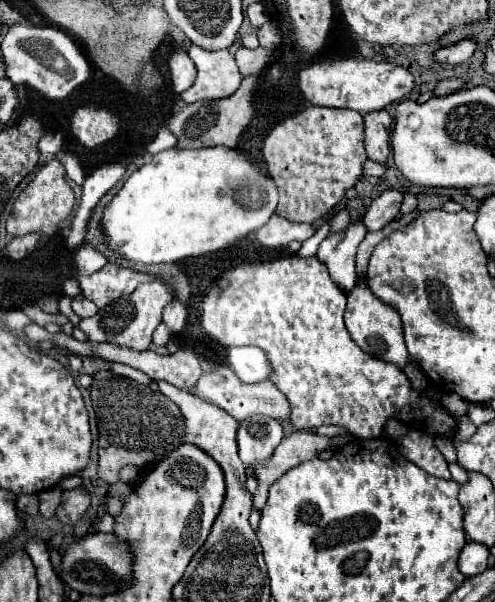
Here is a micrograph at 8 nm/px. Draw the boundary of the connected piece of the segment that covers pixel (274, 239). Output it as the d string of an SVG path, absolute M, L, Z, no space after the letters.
M272 215L272 219L256 233L256 239L264 247L280 247L288 245L290 241L306 241L312 237L314 227L312 225L302 225L302 223L292 223L286 221L284 217Z

